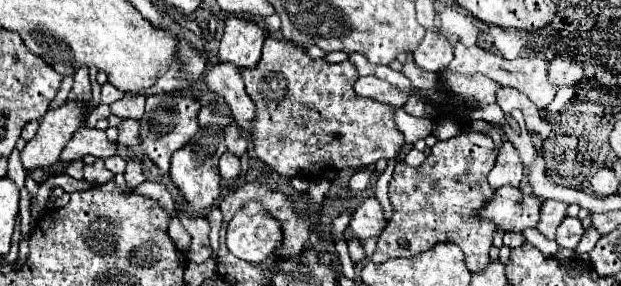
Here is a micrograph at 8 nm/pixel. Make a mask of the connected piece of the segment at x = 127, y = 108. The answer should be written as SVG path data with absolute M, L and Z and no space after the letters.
M125 95L121 101L111 105L111 113L123 119L141 119L145 113L145 97L143 95Z

